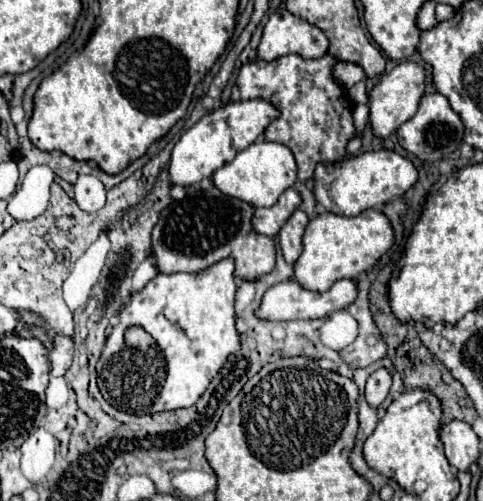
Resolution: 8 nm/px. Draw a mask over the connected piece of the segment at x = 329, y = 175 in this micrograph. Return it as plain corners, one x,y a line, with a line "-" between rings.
374,150
346,158
336,164
318,164
314,174
314,196
316,202
322,204
328,212
358,216
368,208
378,208
386,204
394,196
406,194
416,180
418,172
408,158
392,150

